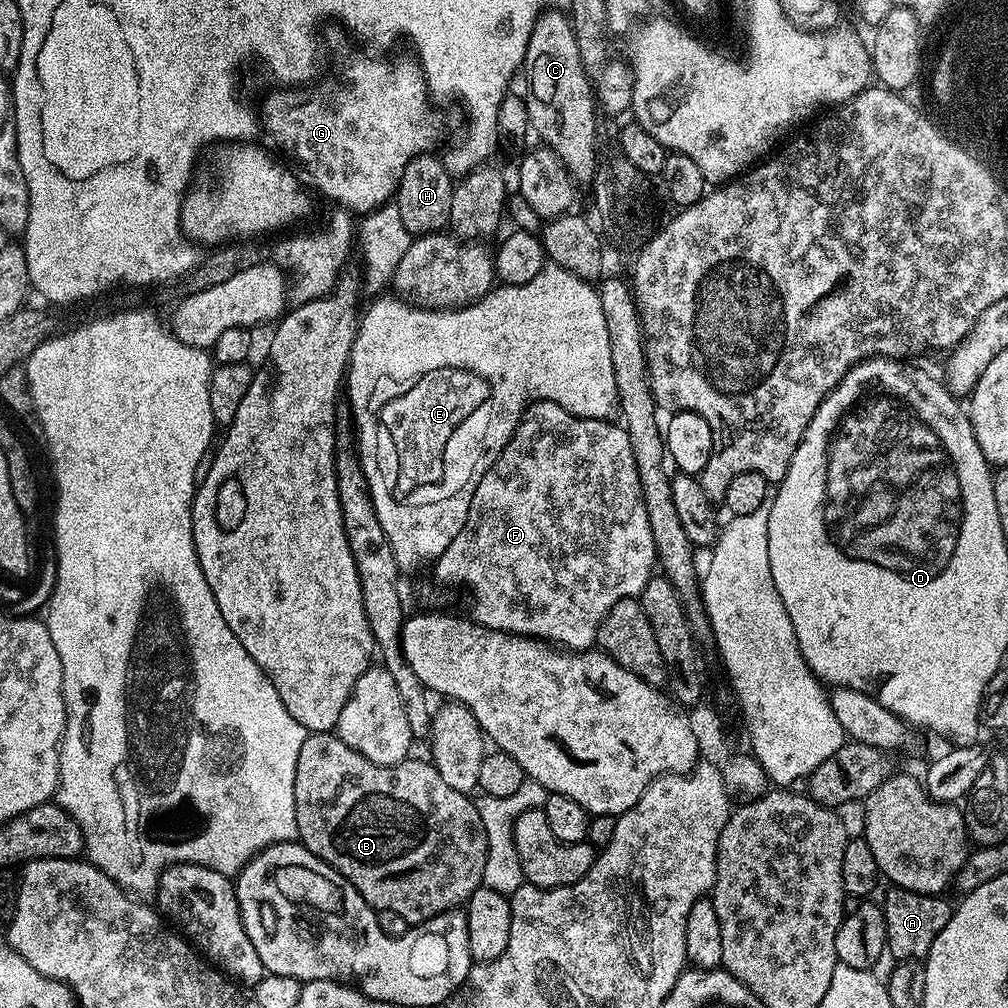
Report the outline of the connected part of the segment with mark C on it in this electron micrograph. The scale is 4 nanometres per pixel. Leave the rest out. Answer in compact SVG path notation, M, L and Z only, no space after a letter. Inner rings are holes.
M544 10L536 20L526 46L526 54L520 63L518 79L514 92L524 99L523 115L527 116L531 131L541 136L543 143L552 149L554 154L566 166L566 170L577 182L591 181L596 175L596 116L597 102L594 95L594 84L587 70L582 66L582 54L578 54L578 42L574 38L572 21L563 11Z

